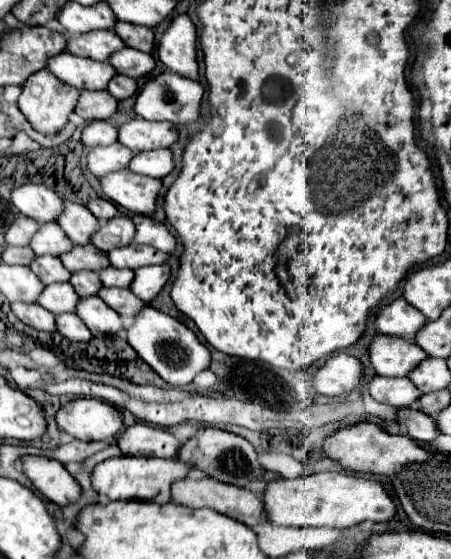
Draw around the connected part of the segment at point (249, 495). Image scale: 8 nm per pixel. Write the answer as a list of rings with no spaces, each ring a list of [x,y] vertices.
[[[187,478],[187,480],[179,480],[171,486],[171,494],[173,494],[173,502],[175,504],[183,504],[189,508],[211,508],[215,512],[221,512],[233,520],[239,520],[243,524],[247,524],[249,528],[257,526],[257,524],[265,524],[267,514],[263,508],[263,502],[251,492],[251,490],[243,490],[239,486],[231,486],[231,484],[223,484],[211,478]]]

